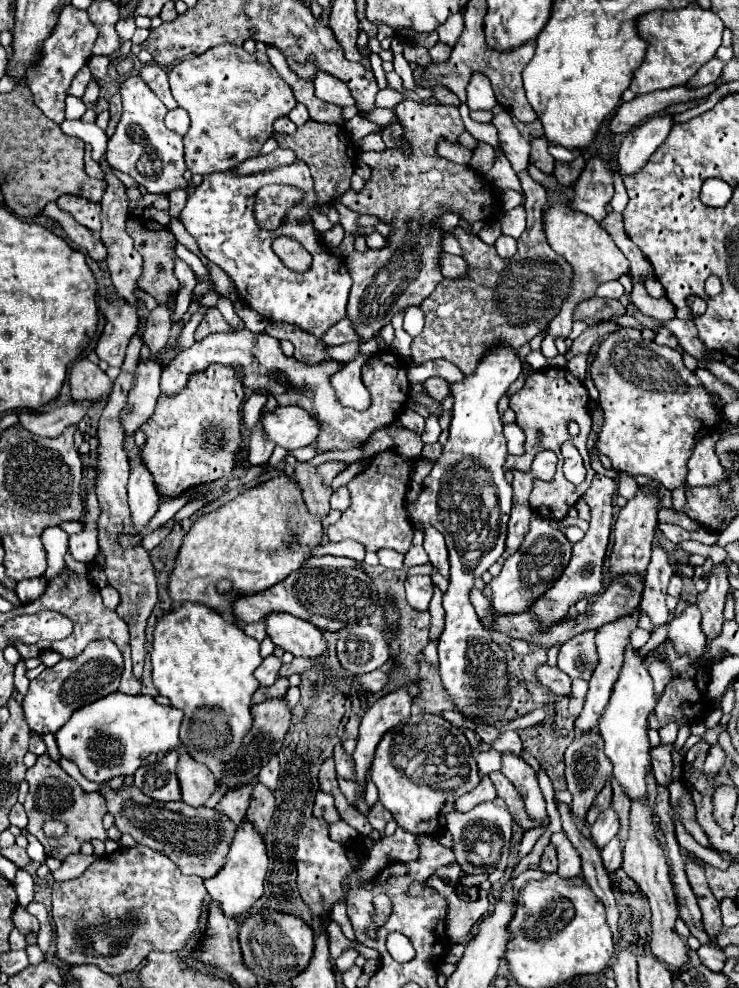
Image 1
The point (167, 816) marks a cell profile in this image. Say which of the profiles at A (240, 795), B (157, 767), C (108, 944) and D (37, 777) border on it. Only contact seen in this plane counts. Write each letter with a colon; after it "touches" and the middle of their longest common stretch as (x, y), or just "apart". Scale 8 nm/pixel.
A: touches (225, 816)
B: touches (154, 798)
C: touches (170, 860)
D: touches (105, 802)

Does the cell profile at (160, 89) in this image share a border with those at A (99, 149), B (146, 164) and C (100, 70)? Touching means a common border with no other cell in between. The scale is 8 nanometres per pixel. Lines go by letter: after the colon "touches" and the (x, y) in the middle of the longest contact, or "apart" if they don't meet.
A: apart
B: touches (153, 92)
C: apart

